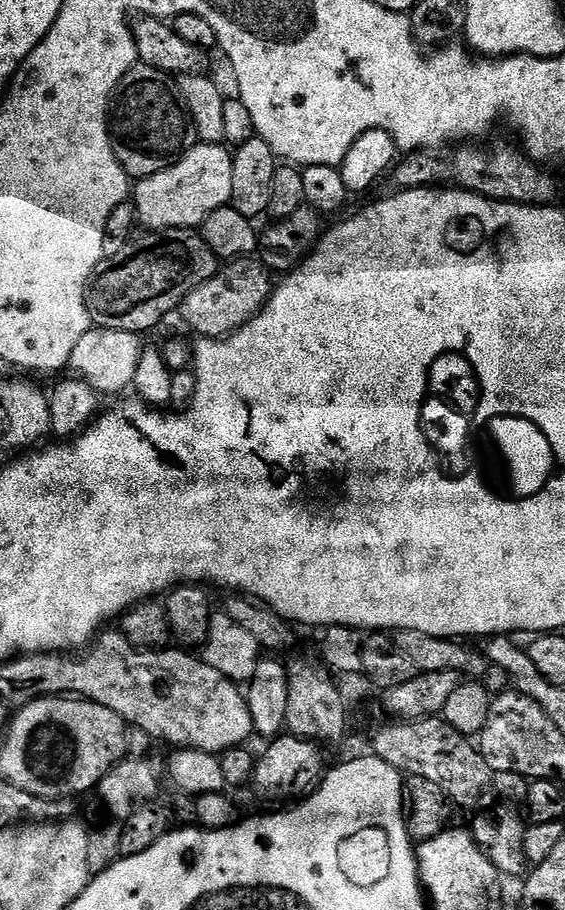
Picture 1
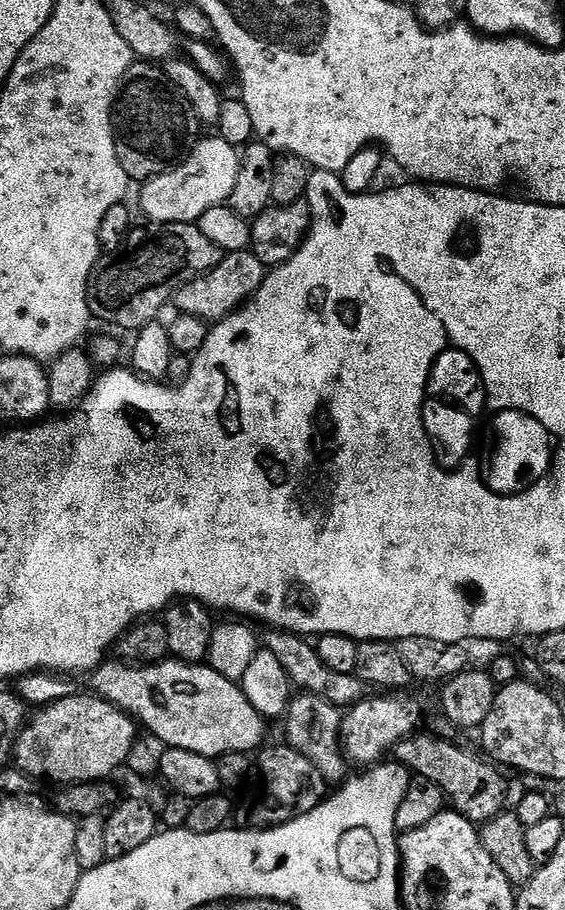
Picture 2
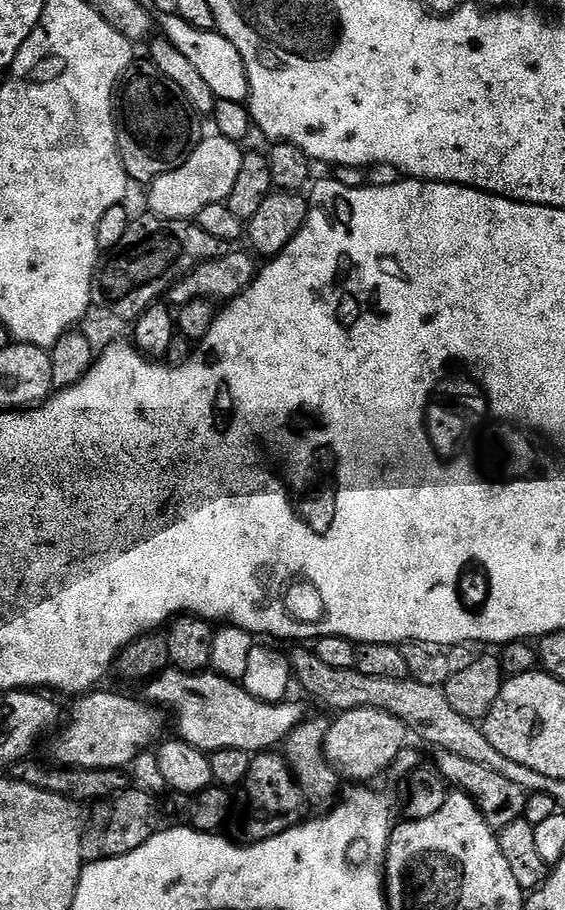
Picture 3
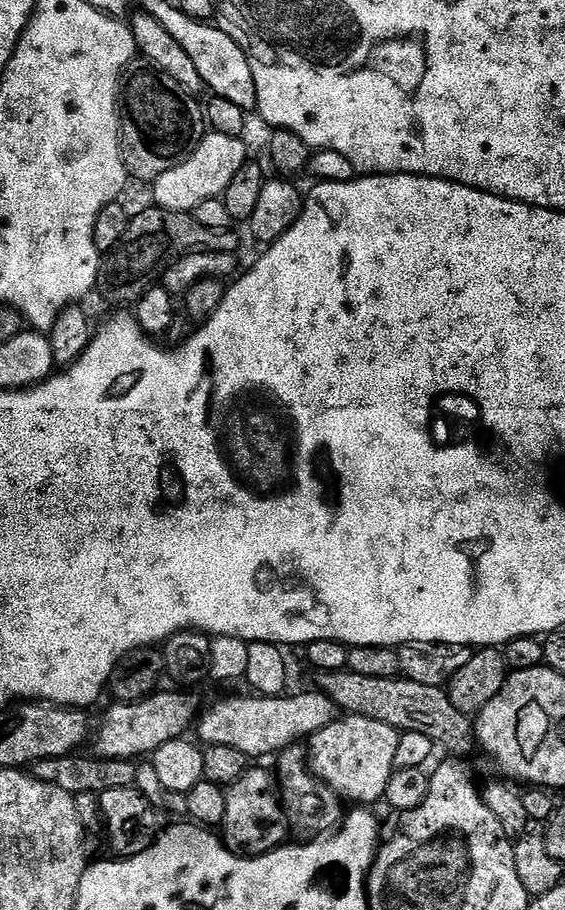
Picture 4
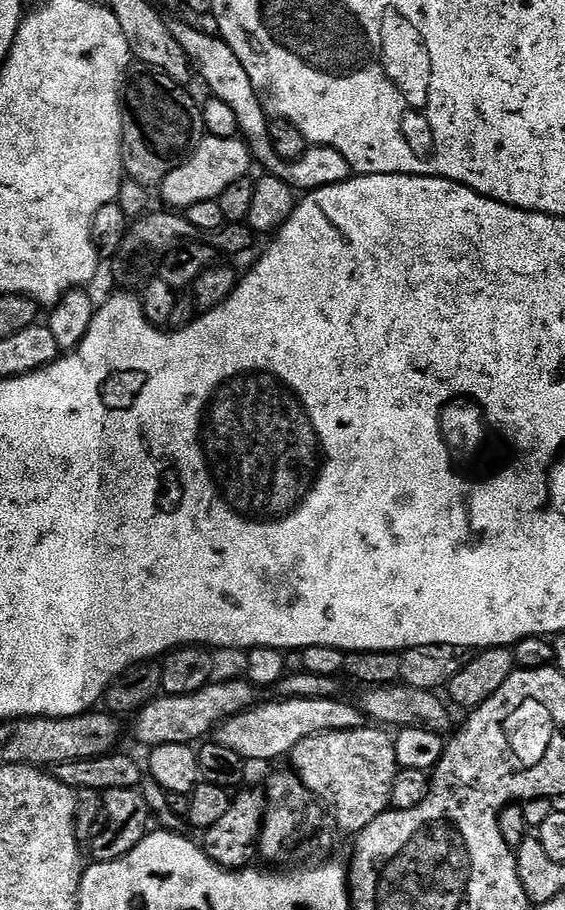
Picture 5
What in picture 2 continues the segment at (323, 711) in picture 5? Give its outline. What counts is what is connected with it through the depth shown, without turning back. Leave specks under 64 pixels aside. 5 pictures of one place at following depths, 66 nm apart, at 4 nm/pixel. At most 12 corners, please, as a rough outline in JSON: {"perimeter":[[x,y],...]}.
{"perimeter":[[112,659],[91,691],[164,748],[265,743],[237,681],[207,663]]}

